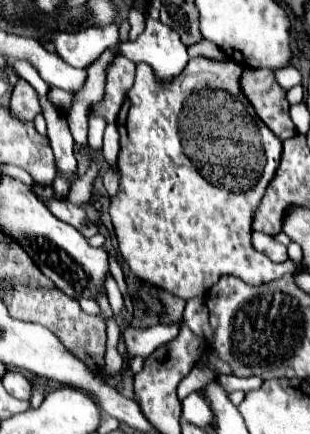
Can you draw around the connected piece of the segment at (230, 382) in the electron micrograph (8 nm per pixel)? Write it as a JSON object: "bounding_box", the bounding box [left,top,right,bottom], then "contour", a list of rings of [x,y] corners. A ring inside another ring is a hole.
{"bounding_box":[221,375,263,393],"contour":[[[229,375],[229,377],[221,377],[221,383],[223,387],[231,393],[231,391],[253,391],[253,389],[259,389],[263,381],[259,381],[259,377],[247,377],[247,379],[241,379],[241,377],[235,377],[235,375]]]}

